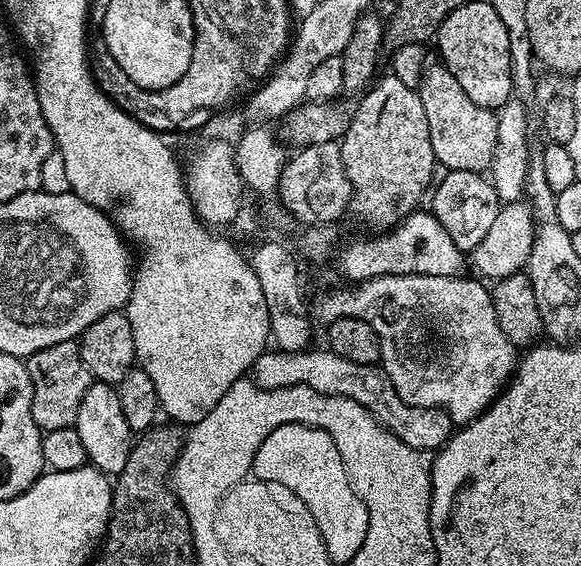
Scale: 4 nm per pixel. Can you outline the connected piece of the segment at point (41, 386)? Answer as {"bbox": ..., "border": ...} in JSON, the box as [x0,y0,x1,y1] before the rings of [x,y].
{"bbox":[26,339,94,432],"border":[[[76,339],[58,341],[58,345],[38,349],[38,353],[27,356],[26,362],[34,389],[32,412],[41,432],[75,427],[78,405],[82,405],[82,397],[86,397],[86,389],[94,381],[82,361],[79,342]]]}

